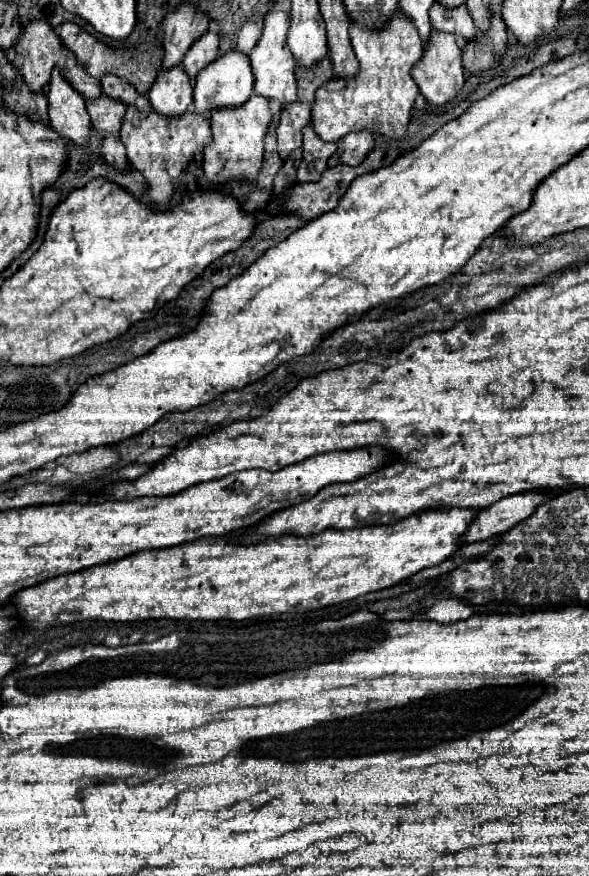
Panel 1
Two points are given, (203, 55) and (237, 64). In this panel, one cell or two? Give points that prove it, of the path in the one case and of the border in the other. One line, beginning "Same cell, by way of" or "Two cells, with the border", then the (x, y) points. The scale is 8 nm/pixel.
Two cells, with the border (194, 83), (196, 77), (198, 76), (198, 73), (200, 73), (202, 69), (208, 67), (208, 65), (211, 65), (220, 56)

